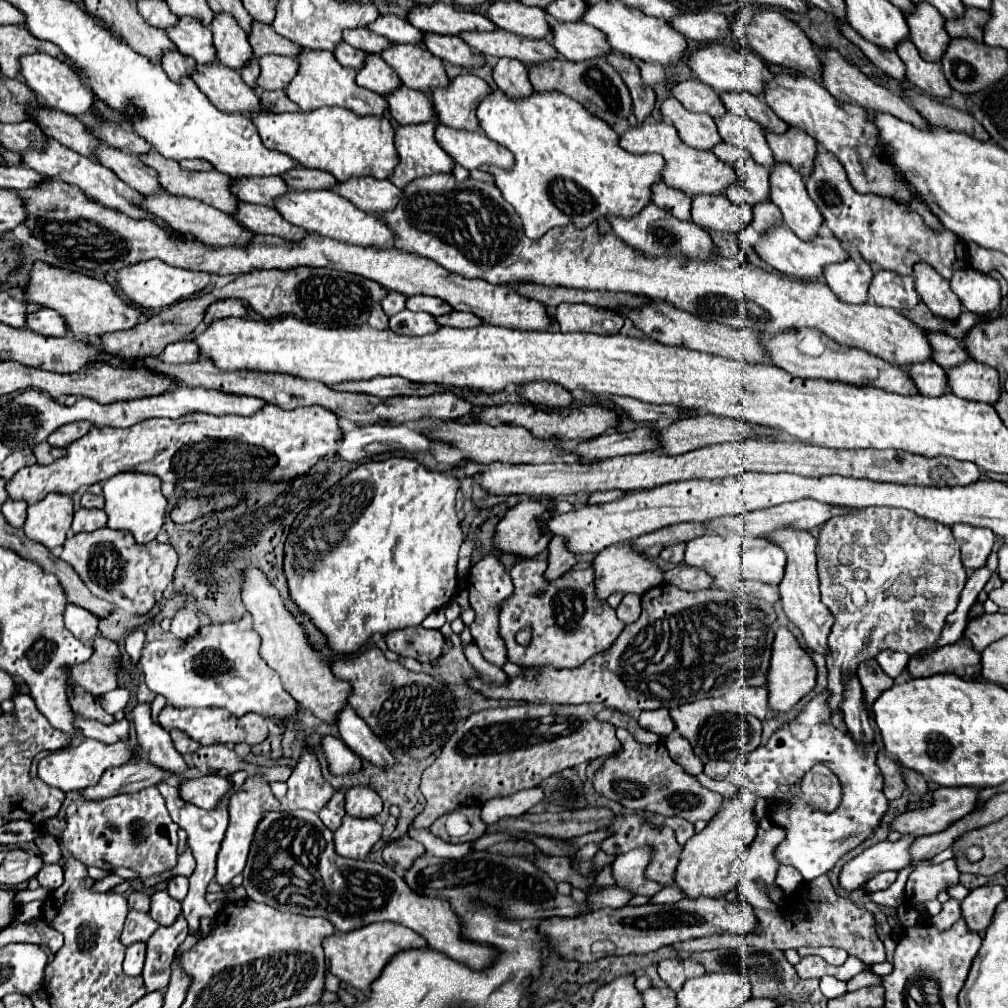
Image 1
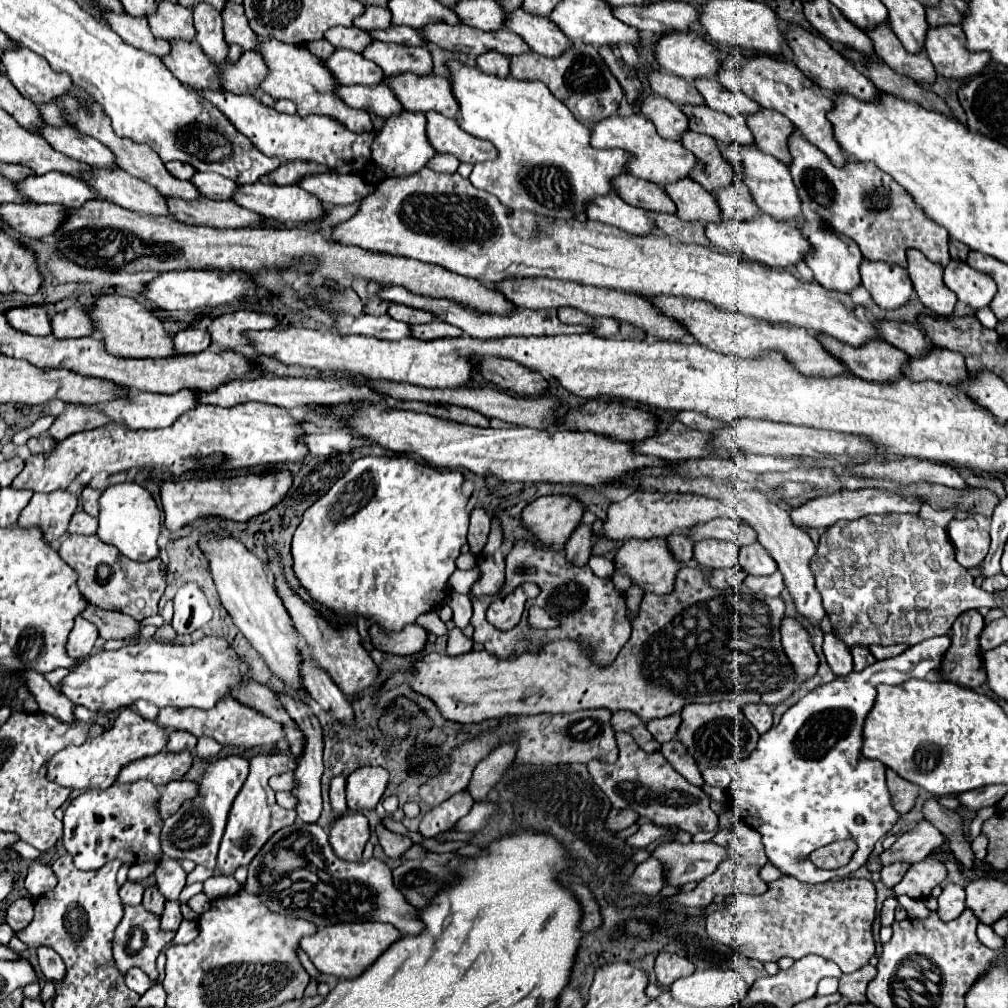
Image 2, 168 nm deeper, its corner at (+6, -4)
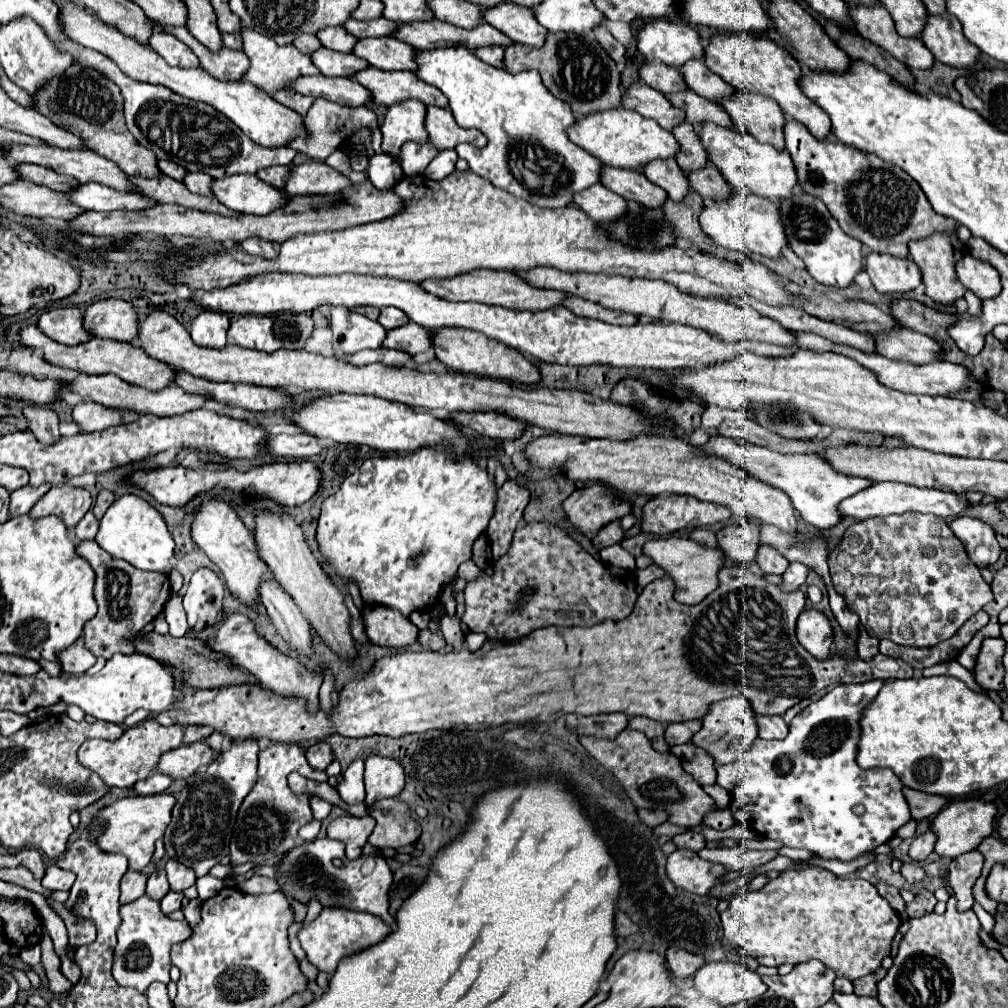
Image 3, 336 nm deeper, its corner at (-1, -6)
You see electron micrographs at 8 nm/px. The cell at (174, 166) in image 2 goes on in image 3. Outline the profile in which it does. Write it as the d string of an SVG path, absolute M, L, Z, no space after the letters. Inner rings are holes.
M158 160L158 170L164 174L164 176L170 176L174 180L180 180L180 176L184 176L184 168L180 168L178 164L172 164L172 162L166 162L166 160Z

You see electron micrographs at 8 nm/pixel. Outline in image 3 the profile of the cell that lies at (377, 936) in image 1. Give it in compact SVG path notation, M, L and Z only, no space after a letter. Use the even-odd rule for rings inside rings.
M324 906L316 920L302 924L302 928L298 932L298 940L300 940L300 944L306 952L306 958L318 970L324 970L324 972L332 974L342 956L350 956L354 952L360 952L360 950L368 948L368 946L374 946L380 940L384 940L390 932L392 932L390 926L384 924L380 918L376 918L372 914L354 912L354 910L348 910L348 908Z

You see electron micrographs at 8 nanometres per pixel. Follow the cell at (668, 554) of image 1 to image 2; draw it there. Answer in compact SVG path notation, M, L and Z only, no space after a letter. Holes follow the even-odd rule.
M671 534L665 538L667 540L667 546L669 546L669 552L673 554L673 558L681 564L687 564L693 556L693 542L689 542L687 536L683 534Z

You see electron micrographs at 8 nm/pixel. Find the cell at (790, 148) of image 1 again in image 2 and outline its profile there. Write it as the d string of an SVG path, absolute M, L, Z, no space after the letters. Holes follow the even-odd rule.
M761 108L761 114L747 116L747 126L755 136L755 144L761 152L775 156L783 164L791 166L793 158L789 152L789 136L793 134L793 124L789 118L775 110Z

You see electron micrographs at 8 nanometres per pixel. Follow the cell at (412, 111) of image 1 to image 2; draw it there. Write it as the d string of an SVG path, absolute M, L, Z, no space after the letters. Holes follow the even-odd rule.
M387 84L377 86L339 86L337 96L345 98L351 108L373 112L381 118L391 118L403 112L403 104L397 100Z

